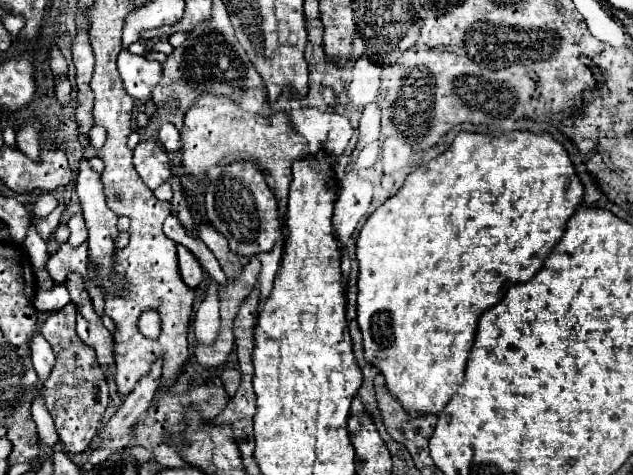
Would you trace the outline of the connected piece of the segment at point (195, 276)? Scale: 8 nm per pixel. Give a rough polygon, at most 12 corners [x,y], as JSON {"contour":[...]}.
{"contour":[[177,247],[181,279],[191,289],[203,281],[203,269],[195,255]]}

